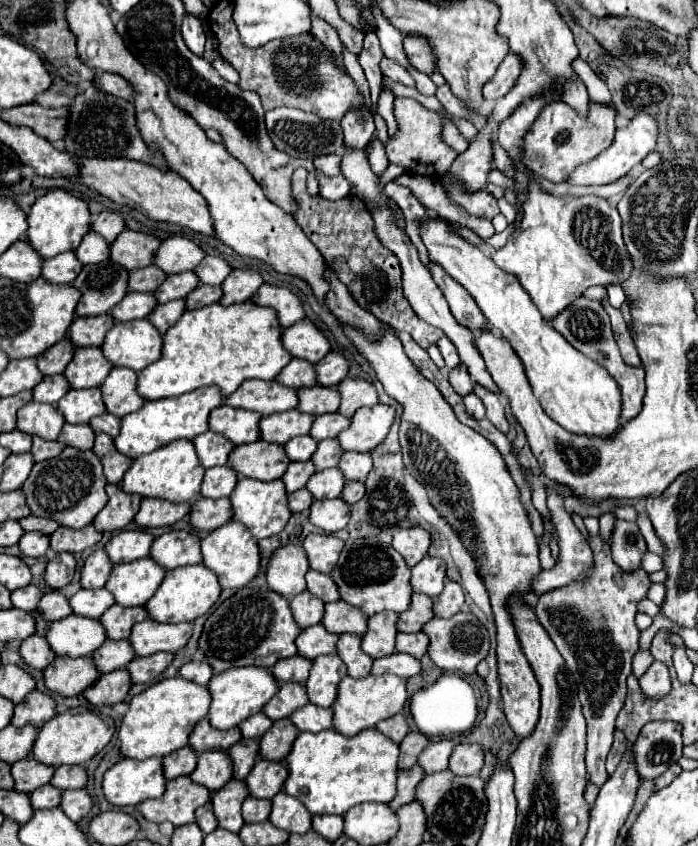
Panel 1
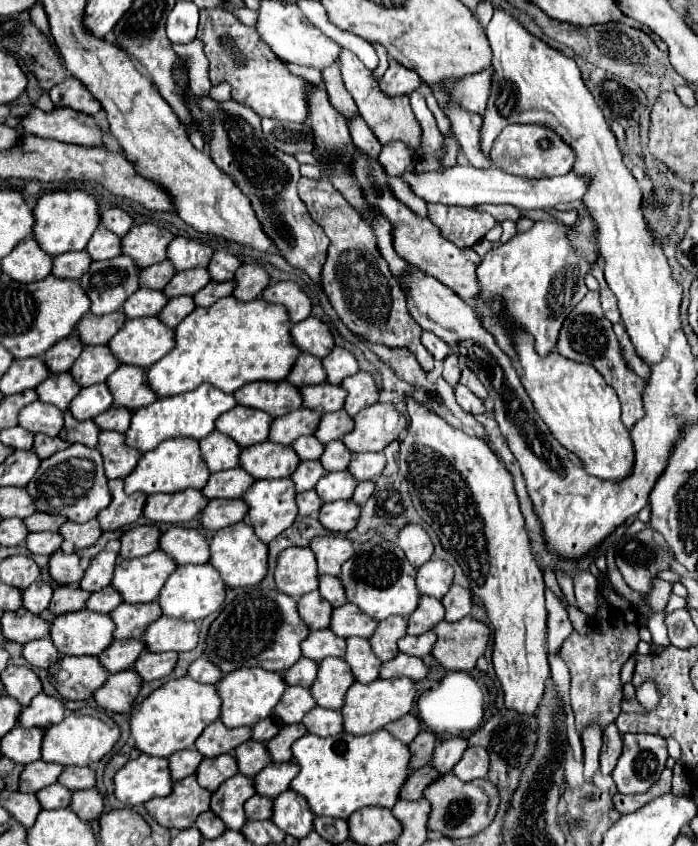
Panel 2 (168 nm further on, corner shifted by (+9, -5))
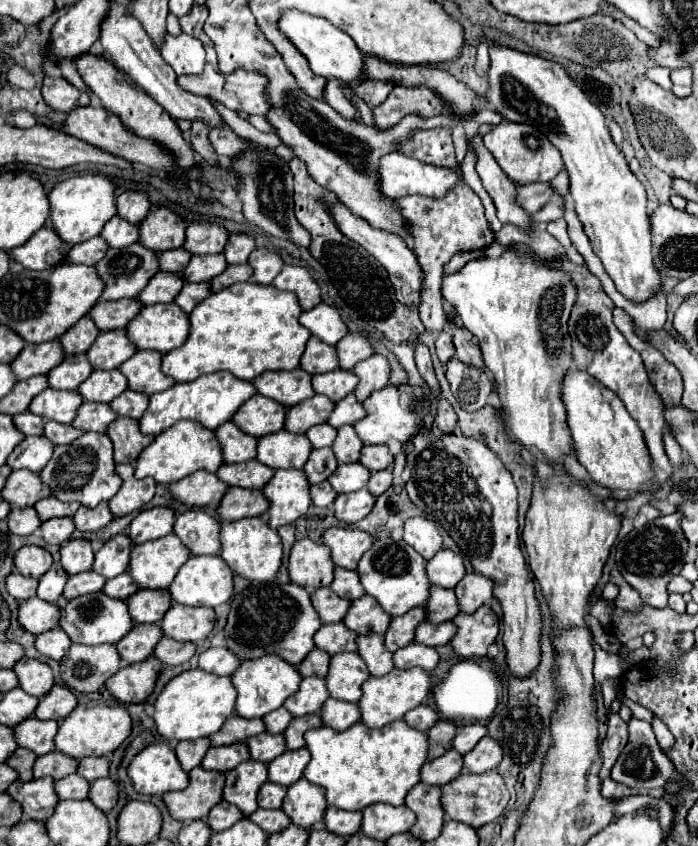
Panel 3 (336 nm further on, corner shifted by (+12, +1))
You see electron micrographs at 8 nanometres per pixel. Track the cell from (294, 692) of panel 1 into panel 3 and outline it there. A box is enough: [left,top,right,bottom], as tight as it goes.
[284,678,328,716]

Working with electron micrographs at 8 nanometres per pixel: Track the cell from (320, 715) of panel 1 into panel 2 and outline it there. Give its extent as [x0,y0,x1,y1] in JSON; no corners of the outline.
[303,706,343,736]

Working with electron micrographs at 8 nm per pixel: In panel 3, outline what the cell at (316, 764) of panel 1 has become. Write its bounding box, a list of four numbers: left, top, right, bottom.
[304,720,428,810]

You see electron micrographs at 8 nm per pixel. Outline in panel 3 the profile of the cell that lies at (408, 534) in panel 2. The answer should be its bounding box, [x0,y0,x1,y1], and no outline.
[404,516,442,560]

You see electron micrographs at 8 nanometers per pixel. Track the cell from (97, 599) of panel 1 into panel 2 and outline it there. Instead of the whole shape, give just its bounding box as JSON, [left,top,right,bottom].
[87,586,123,614]

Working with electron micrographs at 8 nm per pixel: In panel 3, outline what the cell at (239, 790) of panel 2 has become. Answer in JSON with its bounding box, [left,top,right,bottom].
[222,760,268,816]

